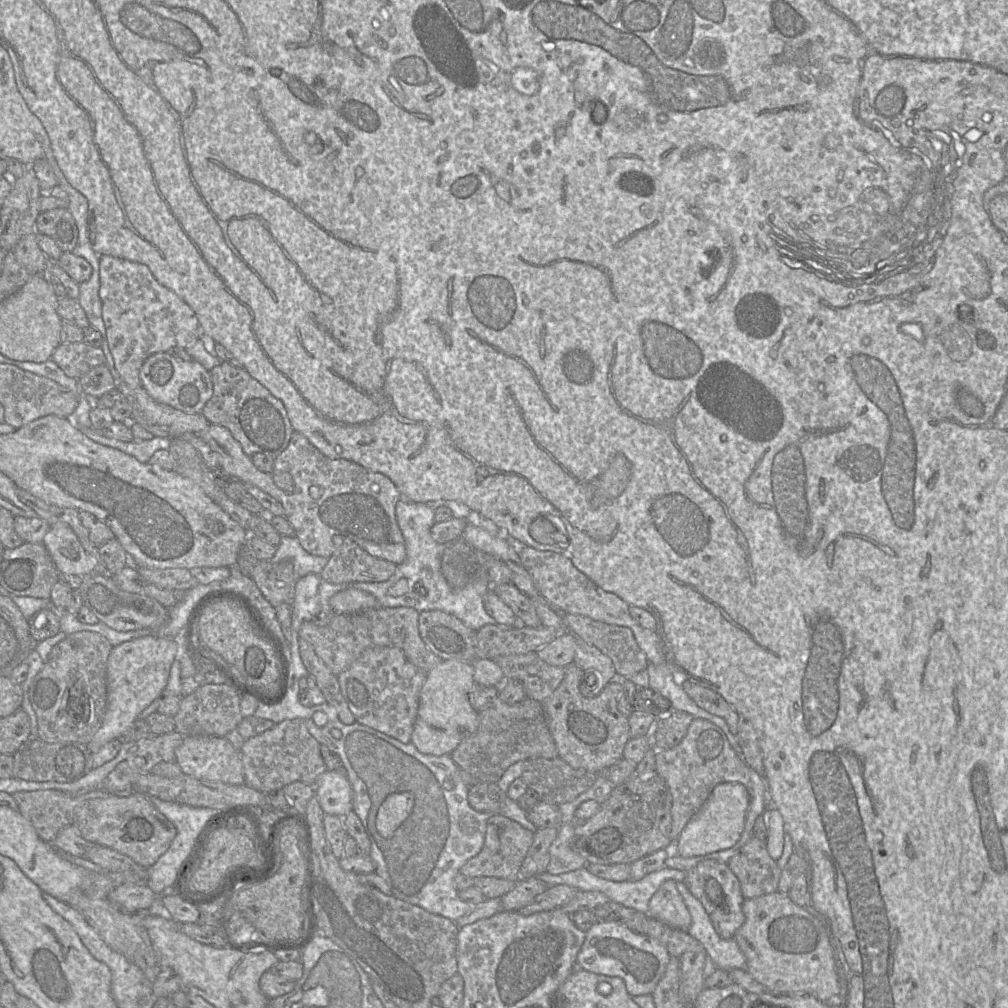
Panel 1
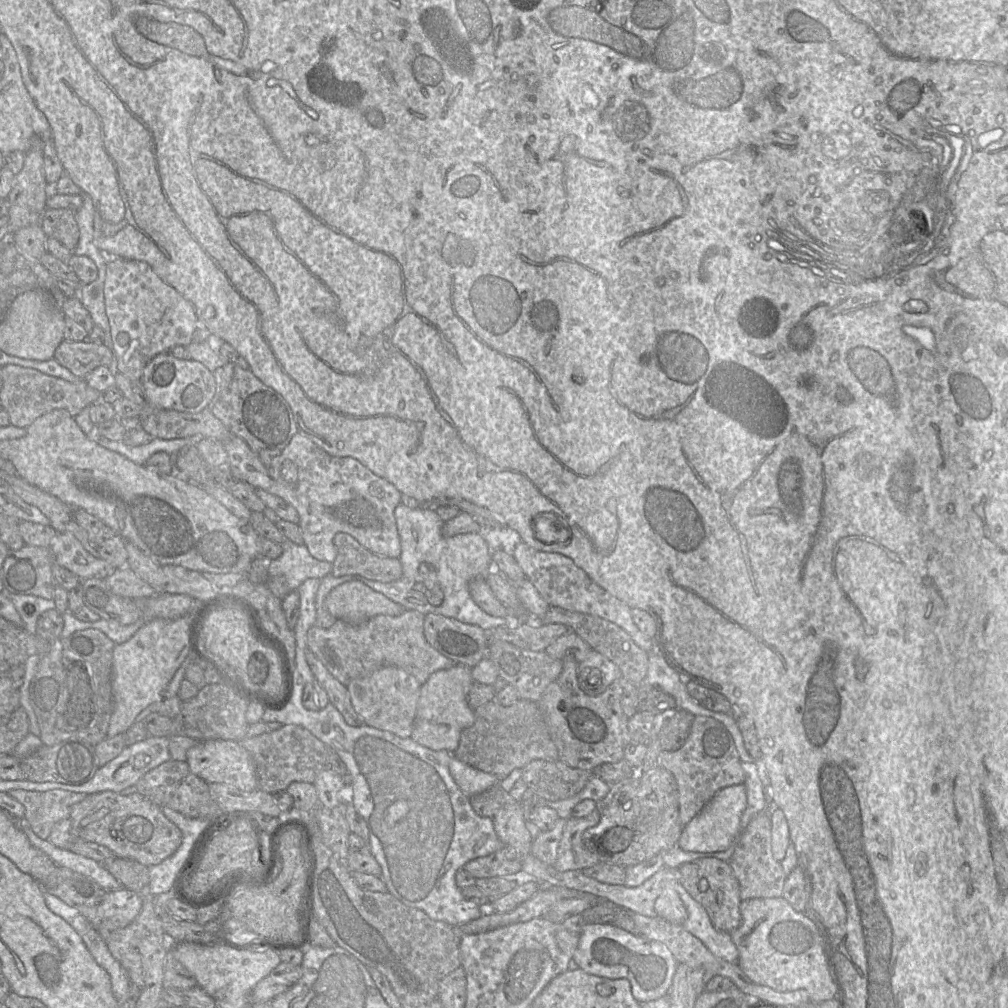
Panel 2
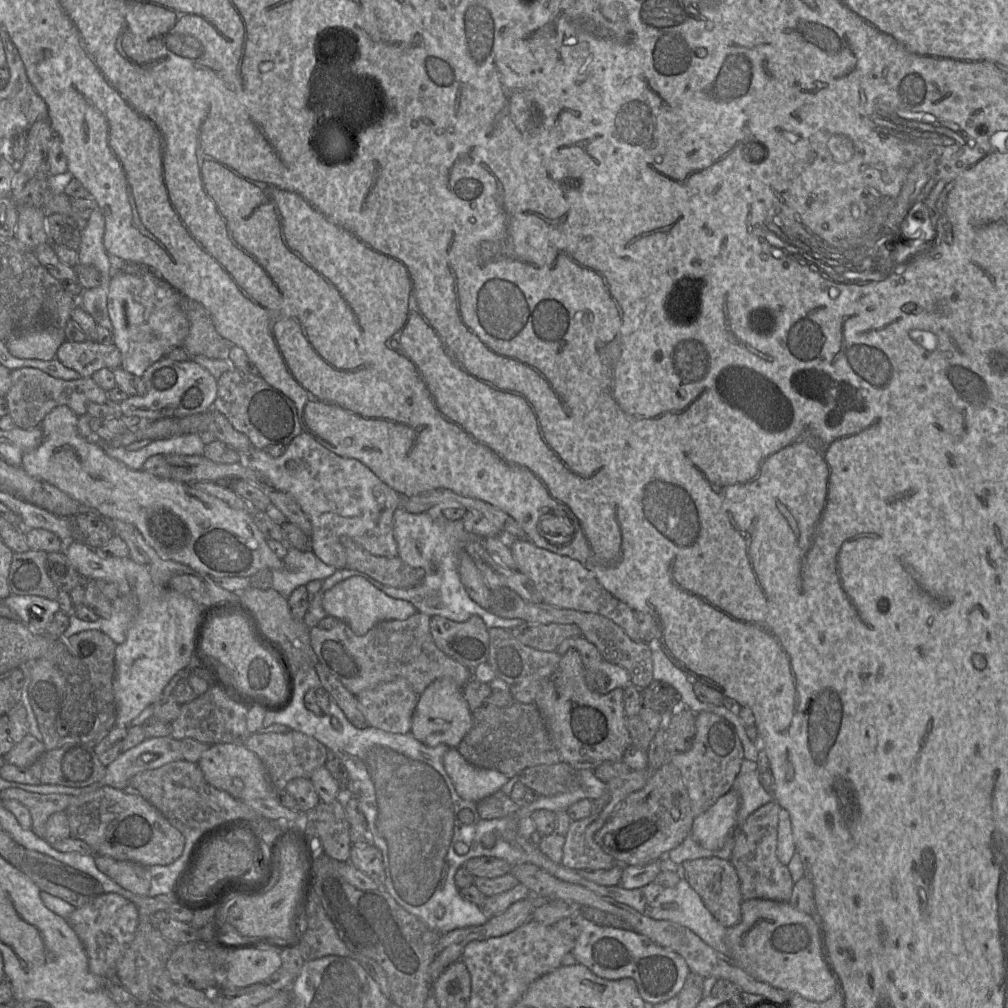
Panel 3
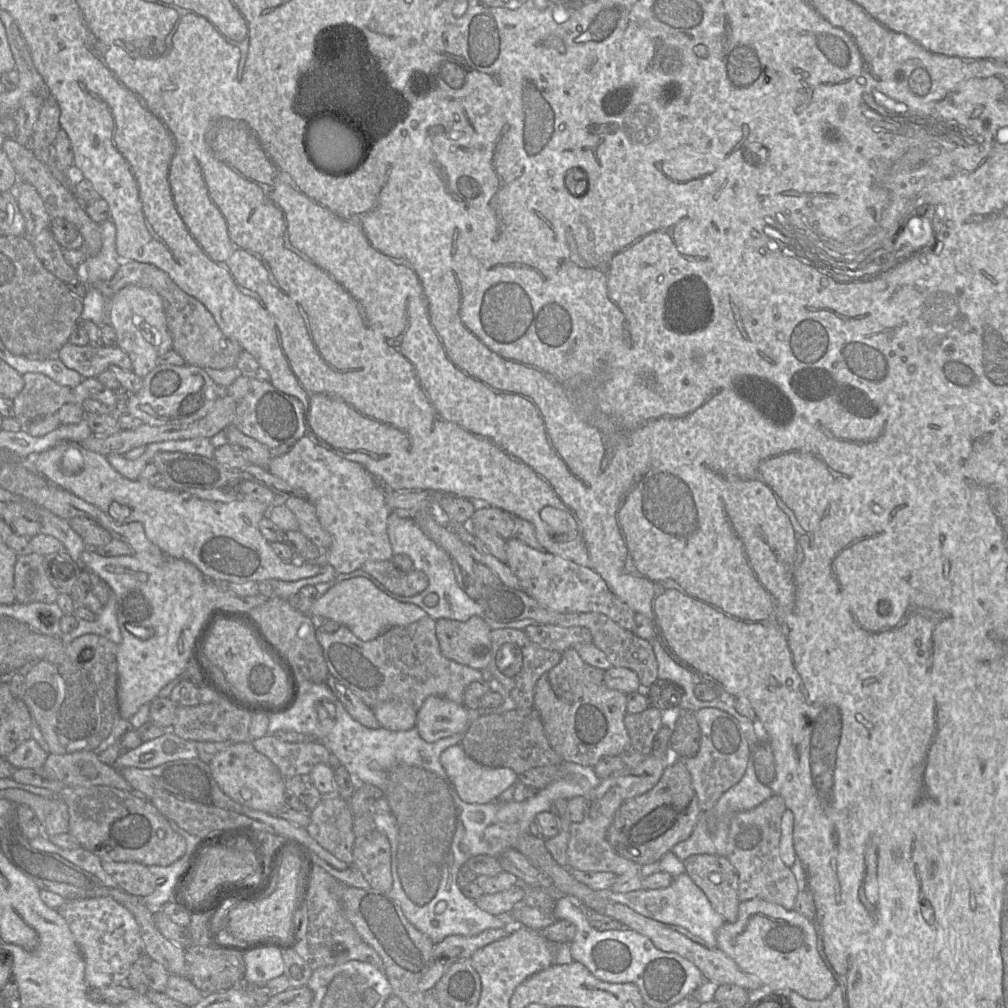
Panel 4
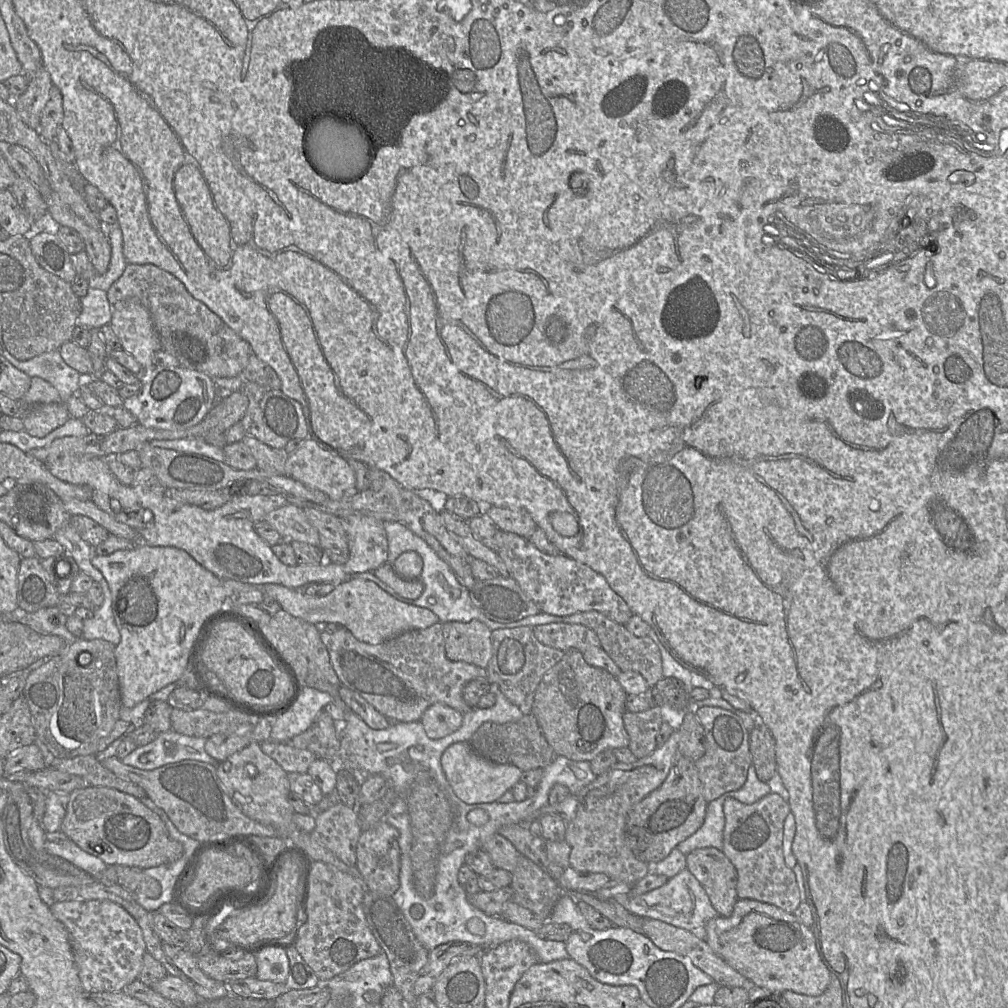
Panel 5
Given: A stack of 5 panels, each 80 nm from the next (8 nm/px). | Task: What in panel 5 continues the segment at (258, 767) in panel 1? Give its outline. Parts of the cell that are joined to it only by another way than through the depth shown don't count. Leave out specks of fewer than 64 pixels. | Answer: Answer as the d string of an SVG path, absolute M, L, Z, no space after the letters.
M271 739L260 742L261 750L274 759L287 773L306 773L317 756L309 750L298 749L286 742Z

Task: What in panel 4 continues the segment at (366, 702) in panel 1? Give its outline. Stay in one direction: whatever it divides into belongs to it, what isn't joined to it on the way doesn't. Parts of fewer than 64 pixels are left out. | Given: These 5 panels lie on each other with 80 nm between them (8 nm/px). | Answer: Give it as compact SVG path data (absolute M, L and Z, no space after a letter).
M389 699L372 708L381 727L392 731L407 731L415 727L417 709L408 699Z

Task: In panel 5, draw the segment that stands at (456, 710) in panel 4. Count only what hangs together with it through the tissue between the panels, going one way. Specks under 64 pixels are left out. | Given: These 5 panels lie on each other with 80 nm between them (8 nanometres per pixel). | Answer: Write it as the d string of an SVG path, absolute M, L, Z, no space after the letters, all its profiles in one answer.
M435 703L425 710L420 722L429 738L440 739L461 727L463 715L445 704Z

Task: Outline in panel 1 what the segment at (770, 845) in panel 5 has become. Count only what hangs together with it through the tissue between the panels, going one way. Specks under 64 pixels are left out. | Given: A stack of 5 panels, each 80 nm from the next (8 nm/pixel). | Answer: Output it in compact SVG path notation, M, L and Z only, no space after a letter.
M750 838L729 860L728 866L740 882L744 899L778 891L781 870L770 857L766 841Z

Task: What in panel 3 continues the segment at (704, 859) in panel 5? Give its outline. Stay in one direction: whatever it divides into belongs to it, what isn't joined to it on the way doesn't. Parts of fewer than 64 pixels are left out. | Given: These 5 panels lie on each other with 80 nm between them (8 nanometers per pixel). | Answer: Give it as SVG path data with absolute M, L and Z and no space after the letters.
M705 857L685 861L681 865L681 878L700 896L712 916L724 927L730 928L741 922L742 896L737 872L729 860Z

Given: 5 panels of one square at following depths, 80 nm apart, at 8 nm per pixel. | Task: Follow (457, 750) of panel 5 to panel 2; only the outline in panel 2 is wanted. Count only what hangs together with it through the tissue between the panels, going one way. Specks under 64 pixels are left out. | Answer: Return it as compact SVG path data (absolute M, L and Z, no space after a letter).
M453 755L449 763L449 770L456 784L468 797L482 793L498 783L497 777L493 774L471 767Z

